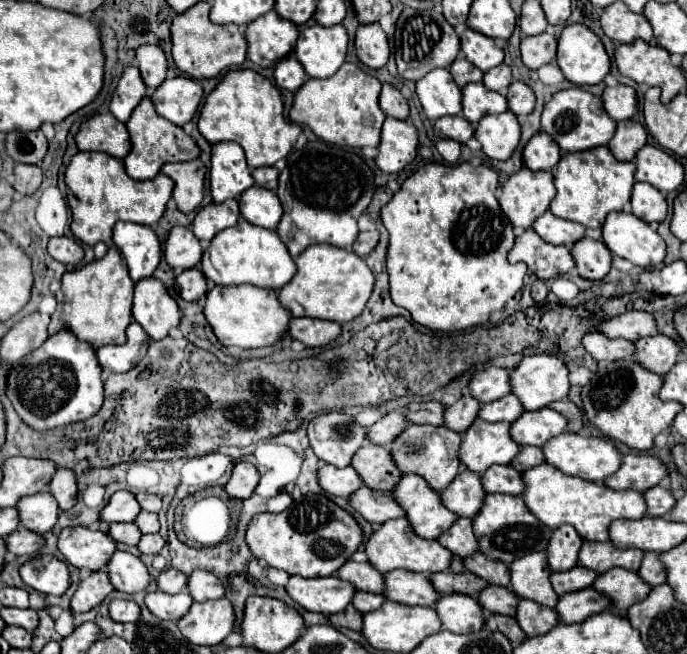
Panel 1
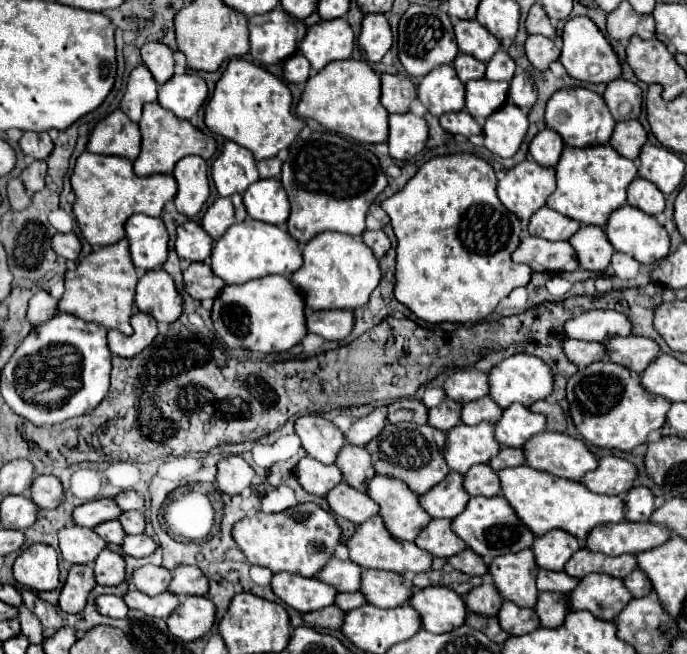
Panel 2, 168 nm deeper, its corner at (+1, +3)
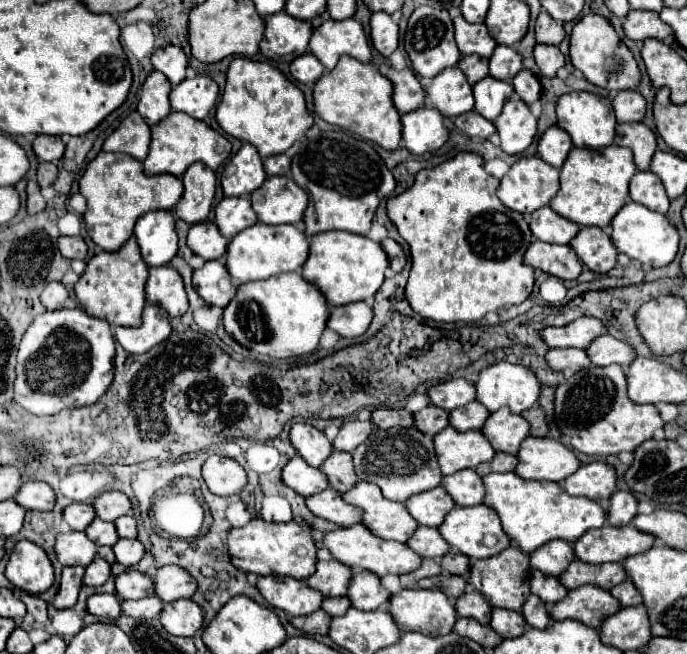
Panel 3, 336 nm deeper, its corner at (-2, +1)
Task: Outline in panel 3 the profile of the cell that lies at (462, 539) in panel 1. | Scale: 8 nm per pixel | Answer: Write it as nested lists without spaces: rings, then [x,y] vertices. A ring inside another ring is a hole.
[[[417,526],[415,534],[407,540],[407,546],[421,558],[441,558],[449,550],[449,546],[443,542],[443,536],[439,534],[439,530],[425,528],[425,526]]]

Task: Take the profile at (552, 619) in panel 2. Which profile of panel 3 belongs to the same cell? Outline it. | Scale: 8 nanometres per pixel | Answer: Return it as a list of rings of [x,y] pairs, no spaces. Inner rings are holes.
[[[533,594],[525,600],[525,604],[521,608],[521,614],[523,614],[525,622],[531,628],[543,630],[547,626],[547,622],[549,622],[549,618],[547,618],[547,606],[543,602],[539,602],[539,598],[535,598]]]

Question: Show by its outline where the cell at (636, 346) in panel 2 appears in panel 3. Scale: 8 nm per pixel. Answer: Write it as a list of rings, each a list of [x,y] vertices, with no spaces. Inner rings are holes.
[[[603,334],[599,338],[595,338],[587,348],[585,348],[589,360],[595,366],[609,366],[609,364],[619,364],[623,368],[627,368],[633,358],[635,358],[635,350],[631,350],[631,346],[627,346],[625,342],[619,342],[617,338],[611,338],[609,334]]]

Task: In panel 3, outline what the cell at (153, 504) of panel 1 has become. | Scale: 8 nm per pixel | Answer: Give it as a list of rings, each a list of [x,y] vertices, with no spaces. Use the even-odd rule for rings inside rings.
[[[107,490],[107,492],[103,492],[103,494],[99,494],[95,498],[93,508],[95,508],[95,514],[101,520],[115,522],[115,518],[125,516],[125,514],[131,512],[131,502],[129,502],[129,498],[123,492],[119,492],[119,490]]]

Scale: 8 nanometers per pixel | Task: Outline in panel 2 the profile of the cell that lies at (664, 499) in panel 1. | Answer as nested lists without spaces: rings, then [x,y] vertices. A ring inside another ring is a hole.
[[[636,486],[626,494],[626,518],[632,522],[642,522],[652,516],[656,510],[654,494],[646,486]]]

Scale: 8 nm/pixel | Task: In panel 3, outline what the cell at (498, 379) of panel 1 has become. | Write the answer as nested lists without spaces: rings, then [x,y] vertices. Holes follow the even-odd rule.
[[[453,378],[427,388],[427,396],[433,406],[451,412],[475,400],[475,386],[465,378]]]

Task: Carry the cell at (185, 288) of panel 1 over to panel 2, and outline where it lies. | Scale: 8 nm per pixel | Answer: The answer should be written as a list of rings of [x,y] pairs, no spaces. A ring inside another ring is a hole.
[[[192,262],[184,270],[184,288],[192,298],[204,300],[218,296],[218,292],[224,288],[224,282],[214,276],[206,262]]]

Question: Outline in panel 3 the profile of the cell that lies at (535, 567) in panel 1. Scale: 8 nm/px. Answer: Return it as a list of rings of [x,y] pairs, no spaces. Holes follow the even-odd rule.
[[[509,546],[503,552],[491,556],[491,558],[471,560],[471,570],[469,570],[467,582],[479,594],[483,594],[485,600],[491,606],[507,608],[507,610],[519,610],[519,606],[523,606],[523,602],[531,594],[529,586],[527,586],[527,578],[529,578],[529,560],[527,560],[527,556],[517,546]]]

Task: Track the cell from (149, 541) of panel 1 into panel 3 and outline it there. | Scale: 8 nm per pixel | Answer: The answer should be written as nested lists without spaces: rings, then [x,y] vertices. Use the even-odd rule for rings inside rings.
[[[121,538],[113,546],[113,554],[115,554],[119,564],[123,564],[125,568],[131,568],[131,566],[135,566],[143,558],[145,548],[143,548],[143,544],[137,538],[135,540],[123,540]]]

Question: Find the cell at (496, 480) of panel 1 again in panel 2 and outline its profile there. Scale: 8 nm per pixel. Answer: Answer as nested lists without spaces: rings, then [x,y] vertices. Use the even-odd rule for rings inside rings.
[[[478,464],[466,472],[464,488],[470,496],[496,496],[500,494],[500,478],[488,464]]]

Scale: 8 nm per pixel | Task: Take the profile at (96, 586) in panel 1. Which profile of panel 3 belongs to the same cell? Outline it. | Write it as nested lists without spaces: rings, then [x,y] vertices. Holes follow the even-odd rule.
[[[69,566],[69,568],[63,568],[59,590],[57,590],[57,594],[55,594],[53,602],[51,602],[57,610],[73,608],[73,606],[75,606],[79,588],[83,586],[83,582],[81,582],[81,580],[83,580],[83,572],[85,572],[83,566]]]

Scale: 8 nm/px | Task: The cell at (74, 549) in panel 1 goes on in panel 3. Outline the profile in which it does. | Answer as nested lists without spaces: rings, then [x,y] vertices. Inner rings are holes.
[[[85,532],[57,534],[55,542],[57,560],[63,566],[89,566],[97,554],[97,544],[91,542]]]

